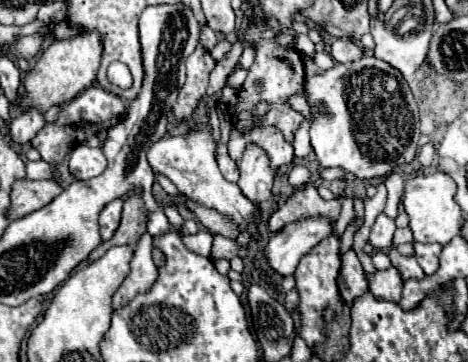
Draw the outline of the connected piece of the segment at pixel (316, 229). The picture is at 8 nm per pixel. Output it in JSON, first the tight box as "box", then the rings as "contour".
{"box":[264,219,332,277],"contour":[[[304,219],[290,223],[286,229],[276,233],[264,249],[268,267],[282,277],[292,275],[300,257],[306,255],[322,237],[326,237],[330,229],[332,227],[326,219]]]}

